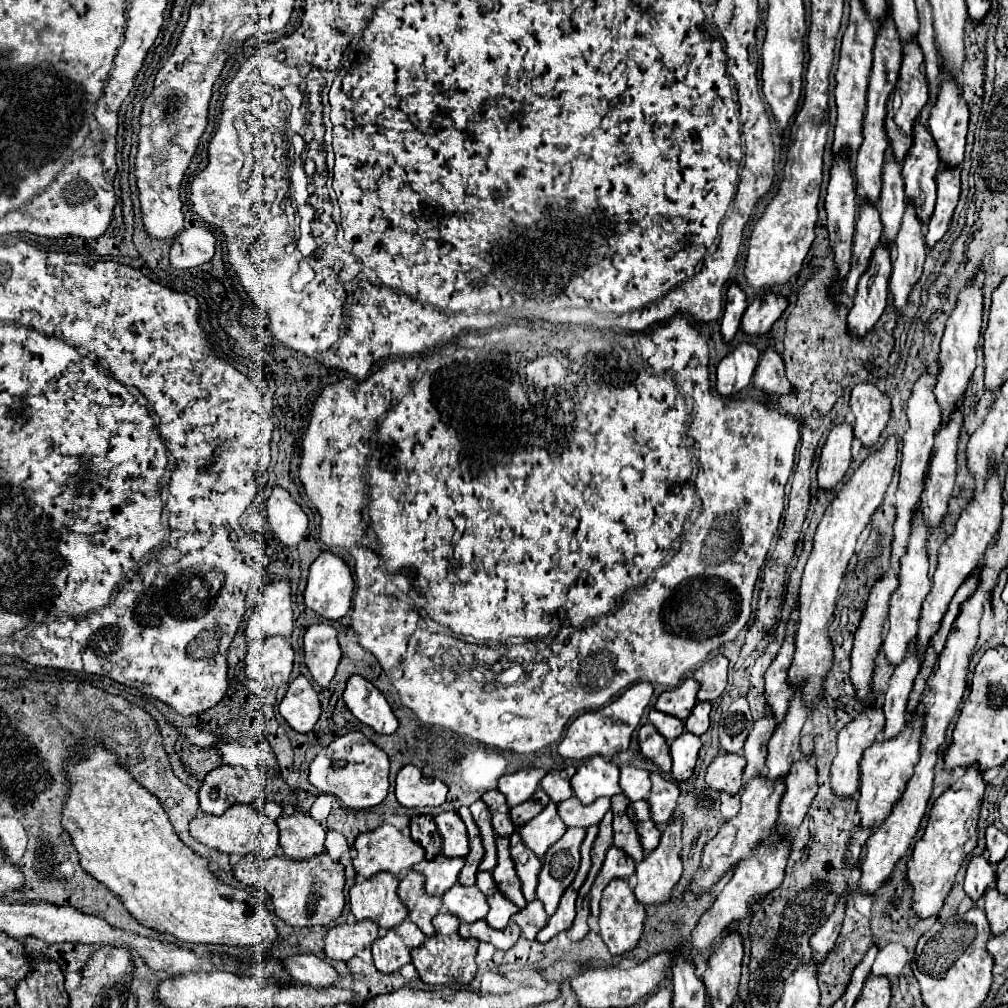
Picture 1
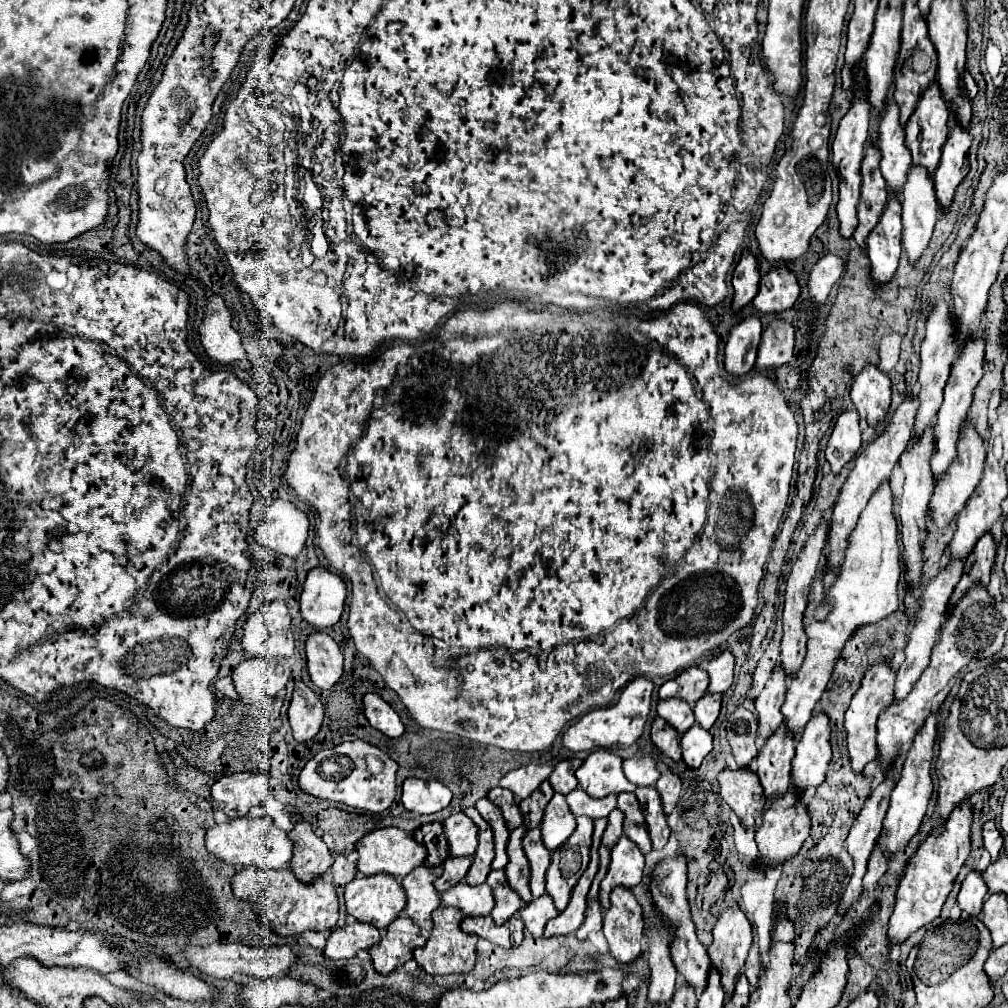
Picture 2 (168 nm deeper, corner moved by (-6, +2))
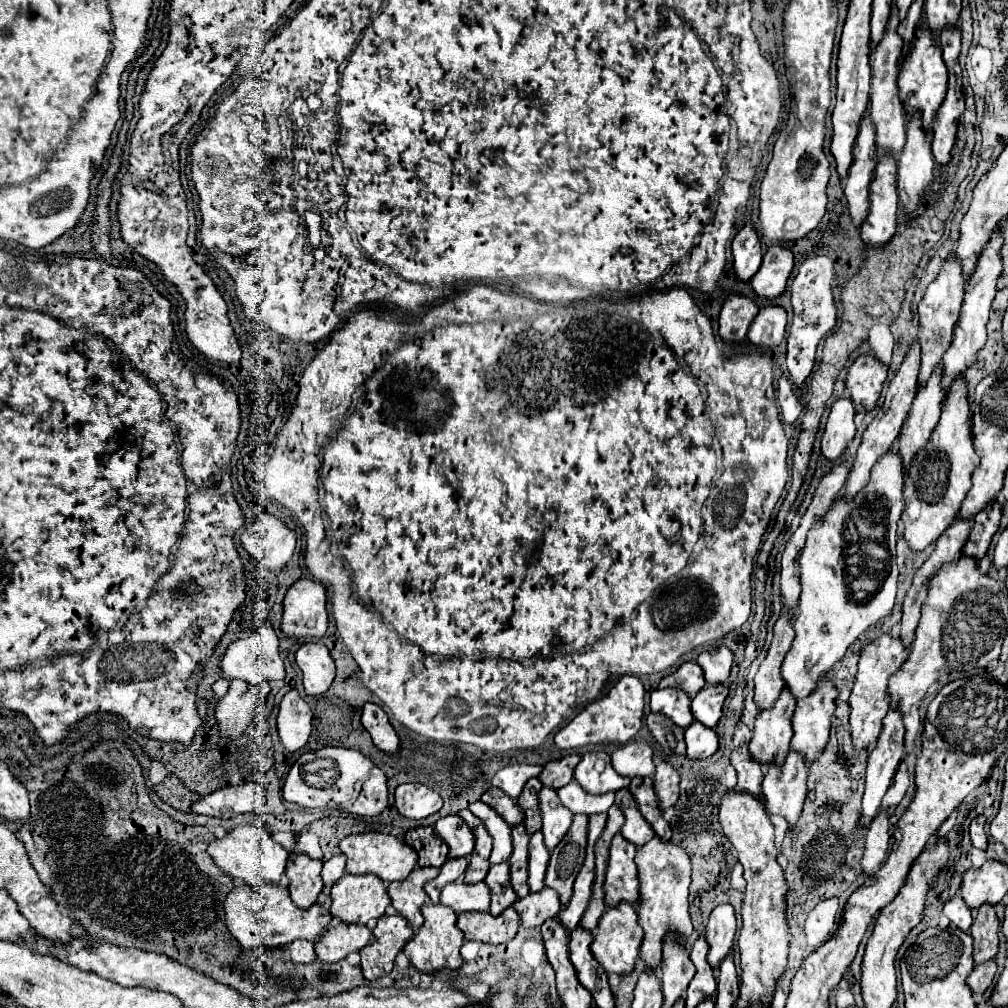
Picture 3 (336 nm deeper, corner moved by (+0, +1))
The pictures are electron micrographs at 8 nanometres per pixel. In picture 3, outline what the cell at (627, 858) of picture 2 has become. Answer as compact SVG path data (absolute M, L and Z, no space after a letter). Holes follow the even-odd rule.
M622 834L614 836L604 882L608 908L618 906L620 902L640 900L640 880L634 864L634 852L636 846L632 842L628 842Z

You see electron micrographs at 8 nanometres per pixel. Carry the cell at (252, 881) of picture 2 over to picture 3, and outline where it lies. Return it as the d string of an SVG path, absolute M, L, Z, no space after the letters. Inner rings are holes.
M244 884L236 886L226 902L224 902L224 922L230 934L244 948L282 948L294 940L316 940L322 936L326 926L330 924L330 912L320 904L310 906L308 910L300 910L292 904L290 894L282 886L264 886L260 890Z

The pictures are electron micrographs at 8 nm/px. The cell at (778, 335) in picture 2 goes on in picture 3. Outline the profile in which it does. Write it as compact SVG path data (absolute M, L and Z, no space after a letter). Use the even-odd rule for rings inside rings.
M782 306L762 308L752 326L748 328L748 340L756 346L778 346L786 332L786 310Z

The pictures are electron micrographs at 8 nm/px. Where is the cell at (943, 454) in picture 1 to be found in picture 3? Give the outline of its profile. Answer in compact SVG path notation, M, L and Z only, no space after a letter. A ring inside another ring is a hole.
M996 232L988 240L988 244L984 246L984 250L978 256L978 264L974 268L974 274L968 280L968 288L964 292L964 304L960 308L960 318L954 326L954 340L942 356L942 360L944 360L944 378L942 378L944 388L948 388L962 372L966 372L966 368L976 360L976 352L986 342L986 322L988 322L988 316L990 316L992 300L996 296L996 280L1002 274L1002 260L1000 260L1002 242L1004 242L1004 238L1000 236L1000 232Z

